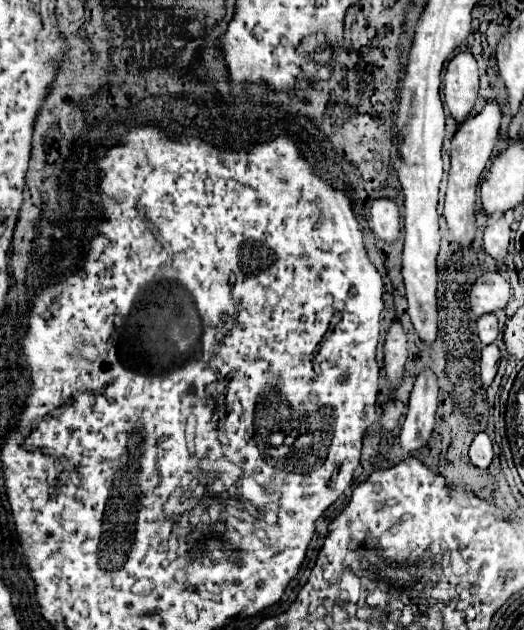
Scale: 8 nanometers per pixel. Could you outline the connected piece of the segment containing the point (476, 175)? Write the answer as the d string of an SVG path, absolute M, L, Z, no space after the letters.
M487 100L477 116L469 116L463 124L459 124L455 136L451 138L451 168L449 168L449 182L445 194L445 210L443 216L447 220L449 232L461 246L469 246L475 236L475 202L477 202L477 184L481 180L481 172L485 170L491 152L497 144L499 126L501 126L501 106L497 100Z

